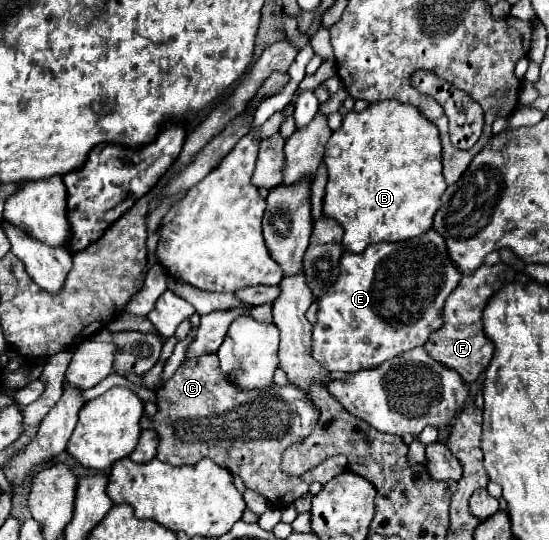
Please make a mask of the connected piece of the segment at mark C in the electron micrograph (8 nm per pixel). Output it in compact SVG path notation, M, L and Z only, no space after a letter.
M206 354L206 356L200 356L198 360L184 360L180 364L180 368L176 370L176 374L162 388L156 390L156 404L158 404L158 412L152 418L142 416L140 426L156 430L164 438L164 462L174 464L174 466L184 466L184 464L196 464L202 458L212 458L216 464L220 464L220 466L228 468L232 474L240 476L242 482L246 484L246 488L260 492L262 496L266 496L268 502L276 502L272 506L292 504L296 498L300 498L308 492L312 482L326 484L334 476L344 472L344 466L346 466L344 456L326 460L322 464L320 472L306 472L302 476L292 476L292 474L282 472L280 458L282 458L284 450L288 446L304 442L308 438L308 434L314 430L314 426L318 422L316 414L320 414L320 412L316 410L312 400L304 398L304 394L300 394L300 390L296 390L290 384L272 386L272 390L260 390L260 392L256 392L256 390L240 392L240 390L232 388L230 382L224 380L224 376L220 374L216 354Z

